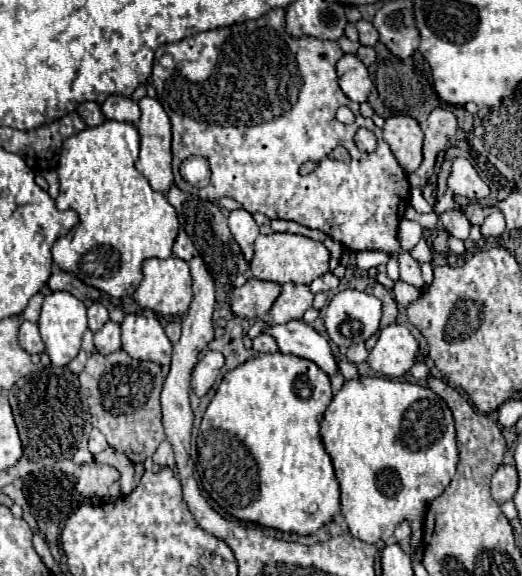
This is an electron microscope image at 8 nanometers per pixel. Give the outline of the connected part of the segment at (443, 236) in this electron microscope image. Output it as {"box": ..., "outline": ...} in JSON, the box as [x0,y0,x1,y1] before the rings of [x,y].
{"box":[432,228,448,256],"outline":[[[442,228],[438,230],[438,234],[432,238],[432,250],[438,254],[438,256],[448,256],[448,230]]]}

